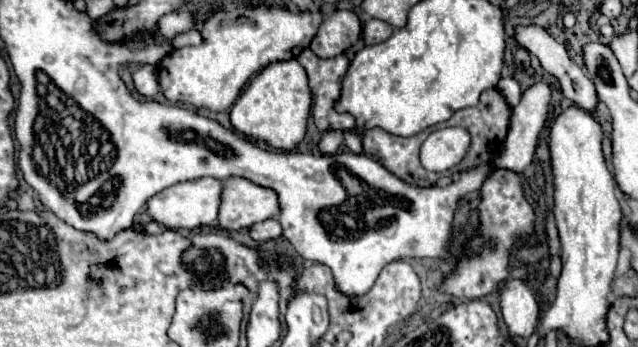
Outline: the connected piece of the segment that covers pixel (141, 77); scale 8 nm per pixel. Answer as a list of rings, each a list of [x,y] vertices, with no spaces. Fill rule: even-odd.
[[[140,66],[134,74],[132,74],[134,86],[138,90],[138,94],[152,98],[160,86],[158,86],[158,76],[156,76],[156,66]]]

